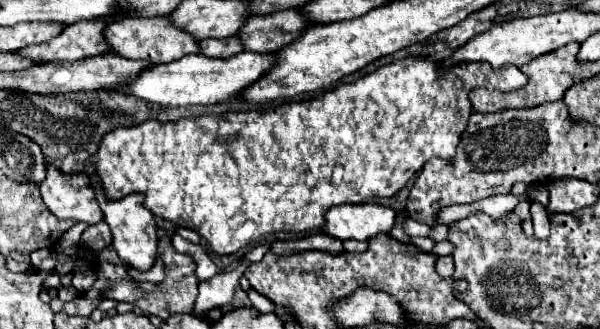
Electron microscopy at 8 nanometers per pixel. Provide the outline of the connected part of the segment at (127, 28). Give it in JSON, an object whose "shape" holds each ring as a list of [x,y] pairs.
{"shape":[[[152,17],[152,19],[120,19],[118,23],[108,23],[104,29],[104,39],[110,53],[126,57],[126,59],[142,59],[152,65],[170,63],[184,55],[198,53],[198,41],[192,39],[188,33],[176,29],[166,17]]]}

